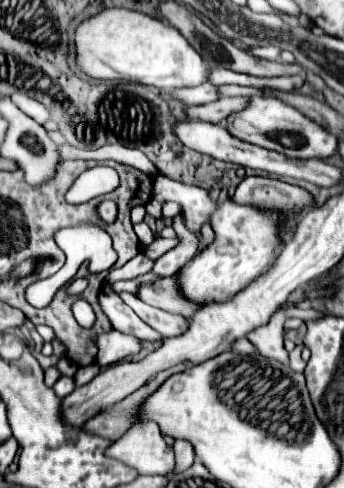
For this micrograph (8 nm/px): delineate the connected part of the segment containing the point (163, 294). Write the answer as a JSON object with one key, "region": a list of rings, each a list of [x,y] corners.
{"region":[[[159,277],[155,281],[143,283],[139,285],[137,293],[135,293],[143,303],[149,303],[153,307],[159,307],[163,311],[169,313],[179,313],[185,317],[191,317],[197,311],[197,305],[185,301],[179,291],[177,291],[177,283],[173,277]]]}

